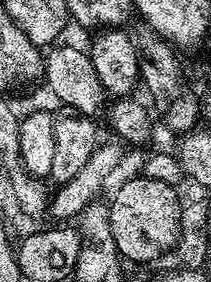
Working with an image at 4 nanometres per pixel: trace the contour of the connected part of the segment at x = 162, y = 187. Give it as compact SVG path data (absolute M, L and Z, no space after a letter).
M137 176L137 178L129 178L117 191L113 194L113 199L108 199L107 205L109 207L109 219L111 220L111 236L115 240L115 248L121 254L122 259L126 263L129 262L157 262L165 257L165 254L173 249L177 242L177 237L180 234L180 216L183 207L182 200L177 199L178 191L174 187L168 186L167 183L161 183L159 180L149 179L144 176Z

